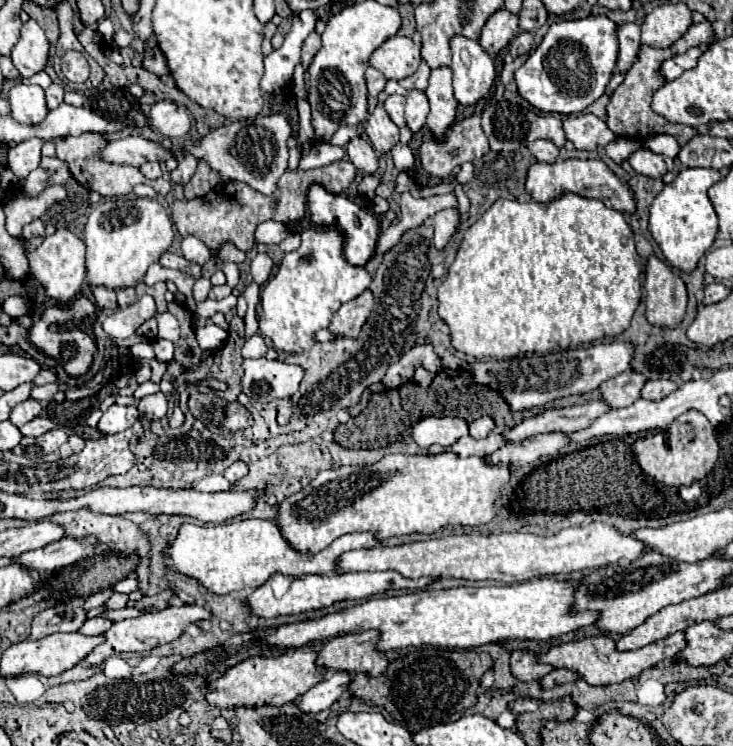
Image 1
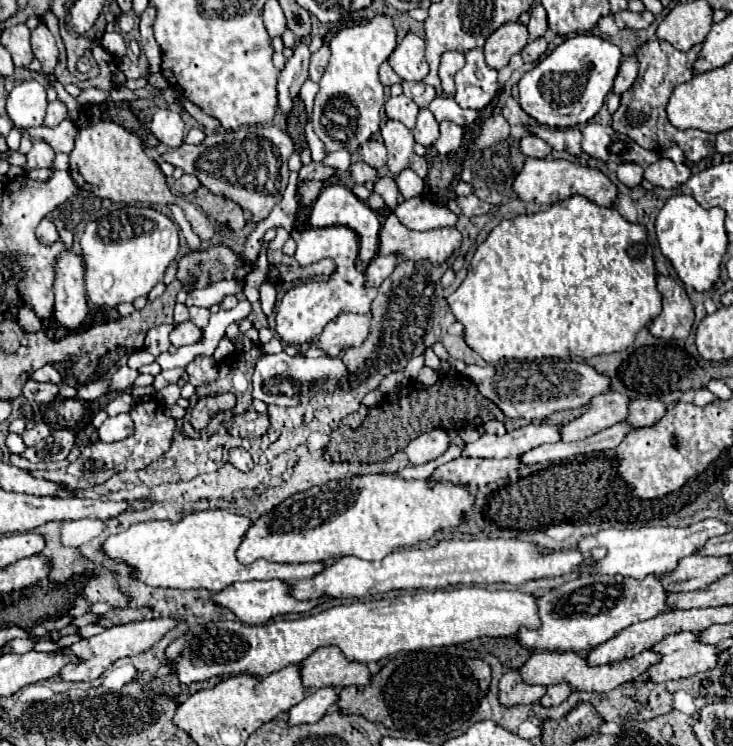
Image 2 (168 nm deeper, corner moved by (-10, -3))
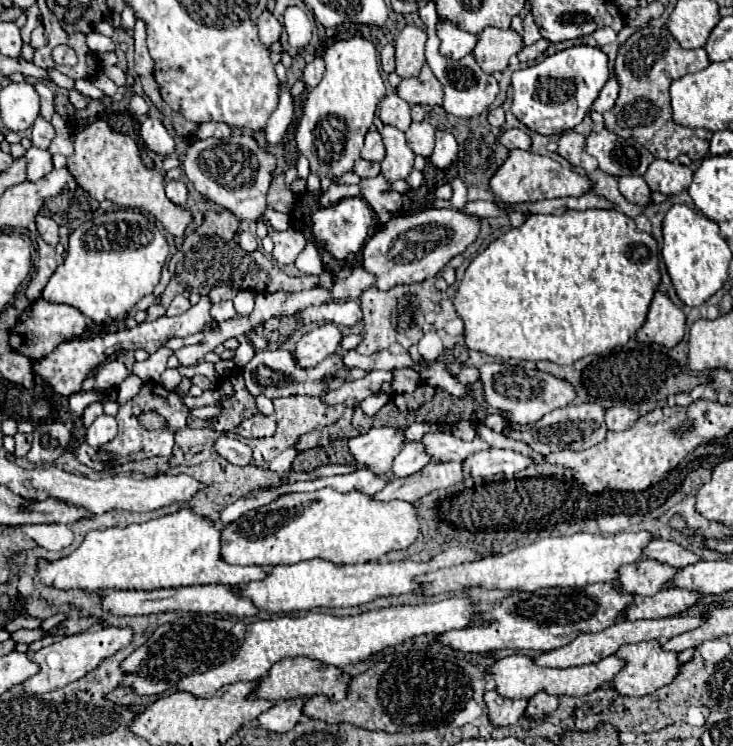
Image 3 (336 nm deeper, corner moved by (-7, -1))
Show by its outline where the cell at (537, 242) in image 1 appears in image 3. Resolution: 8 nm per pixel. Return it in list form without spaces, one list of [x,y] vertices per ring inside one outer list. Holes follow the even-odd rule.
[[[567,210],[561,216],[555,214],[531,214],[519,228],[511,228],[509,232],[501,234],[495,242],[487,246],[485,252],[481,252],[465,270],[465,276],[459,284],[455,308],[461,320],[465,322],[465,344],[469,350],[479,350],[489,356],[501,358],[501,360],[549,360],[555,364],[573,364],[575,360],[589,356],[589,354],[601,354],[605,350],[613,350],[617,346],[623,346],[629,342],[629,338],[635,336],[635,332],[643,326],[649,304],[653,300],[653,294],[661,282],[659,274],[659,248],[657,240],[647,232],[637,232],[635,222],[627,218],[619,210]]]

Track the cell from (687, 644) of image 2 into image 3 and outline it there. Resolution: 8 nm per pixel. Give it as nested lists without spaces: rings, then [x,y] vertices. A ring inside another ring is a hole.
[[[639,642],[639,644],[625,644],[615,652],[617,658],[625,660],[625,666],[615,674],[611,680],[611,688],[623,696],[645,696],[655,692],[657,688],[665,686],[677,672],[679,662],[675,652],[663,652],[661,642]]]

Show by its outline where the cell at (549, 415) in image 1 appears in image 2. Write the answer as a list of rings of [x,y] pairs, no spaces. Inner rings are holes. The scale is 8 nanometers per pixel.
[[[528,424],[504,436],[484,434],[480,440],[466,444],[464,456],[470,458],[508,458],[524,454],[546,442],[560,440],[562,424]]]

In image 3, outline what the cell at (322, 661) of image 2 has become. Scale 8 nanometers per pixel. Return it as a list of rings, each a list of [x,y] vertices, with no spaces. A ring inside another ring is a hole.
[[[293,658],[293,660],[279,660],[271,666],[269,674],[259,680],[255,690],[249,694],[249,698],[263,698],[269,702],[287,700],[287,698],[301,698],[301,696],[315,696],[323,694],[329,700],[345,698],[345,686],[341,672],[335,666],[321,666],[321,662],[313,662],[309,658]]]

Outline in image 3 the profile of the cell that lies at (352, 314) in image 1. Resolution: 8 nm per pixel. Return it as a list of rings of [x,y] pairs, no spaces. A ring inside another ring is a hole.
[[[335,324],[319,326],[301,336],[293,352],[297,366],[315,368],[321,360],[331,356],[341,342],[341,330]]]

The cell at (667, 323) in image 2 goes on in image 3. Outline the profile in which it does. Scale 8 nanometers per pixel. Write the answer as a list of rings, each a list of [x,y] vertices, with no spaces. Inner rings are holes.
[[[655,292],[645,324],[637,330],[639,342],[655,342],[667,348],[677,346],[685,336],[685,314],[665,294]]]

